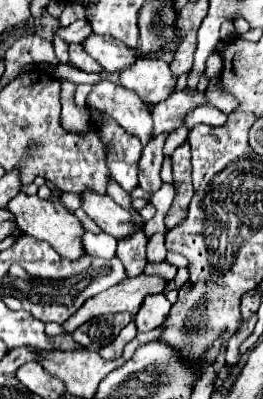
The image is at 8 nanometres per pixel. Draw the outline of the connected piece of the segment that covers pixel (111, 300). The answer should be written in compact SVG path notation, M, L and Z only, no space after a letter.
M140 274L136 278L126 278L114 288L86 300L86 304L74 316L70 316L70 320L62 326L66 332L74 332L78 326L96 316L116 314L122 310L128 310L132 316L135 316L148 294L160 294L166 290L166 286L168 280L162 276Z

